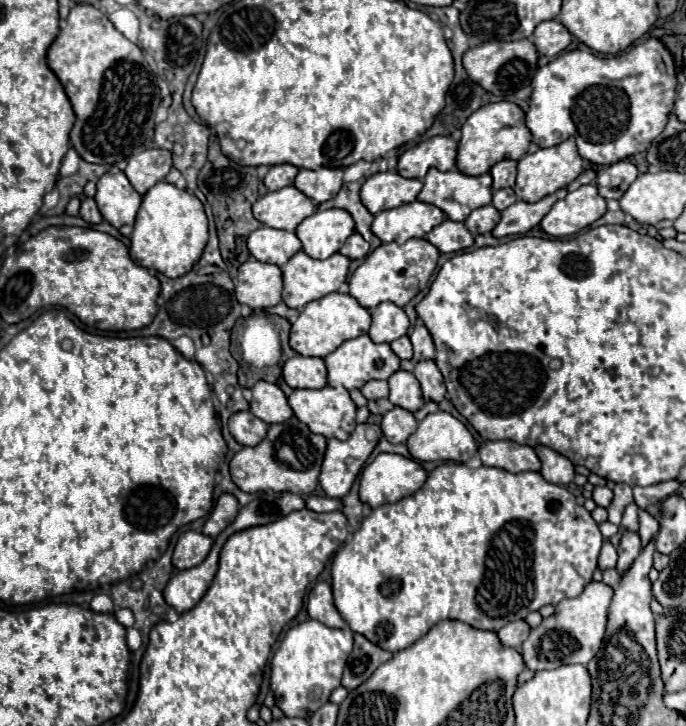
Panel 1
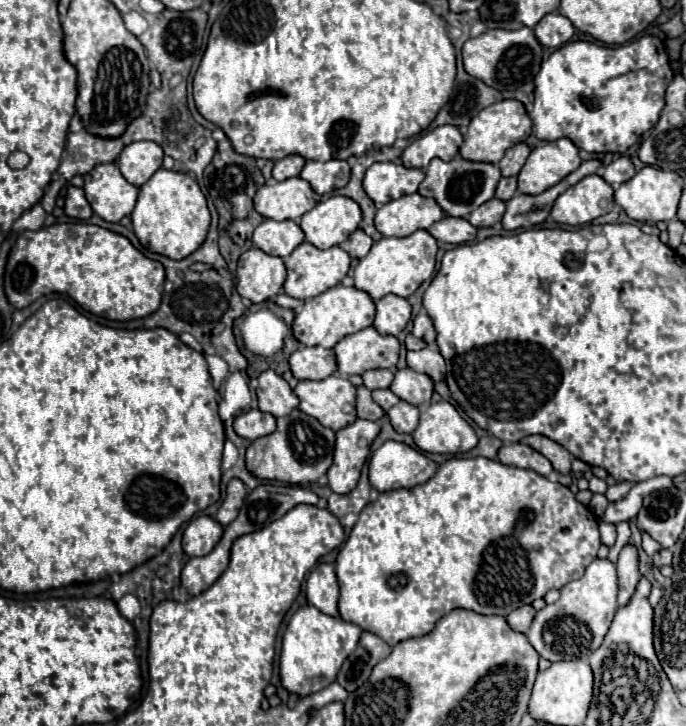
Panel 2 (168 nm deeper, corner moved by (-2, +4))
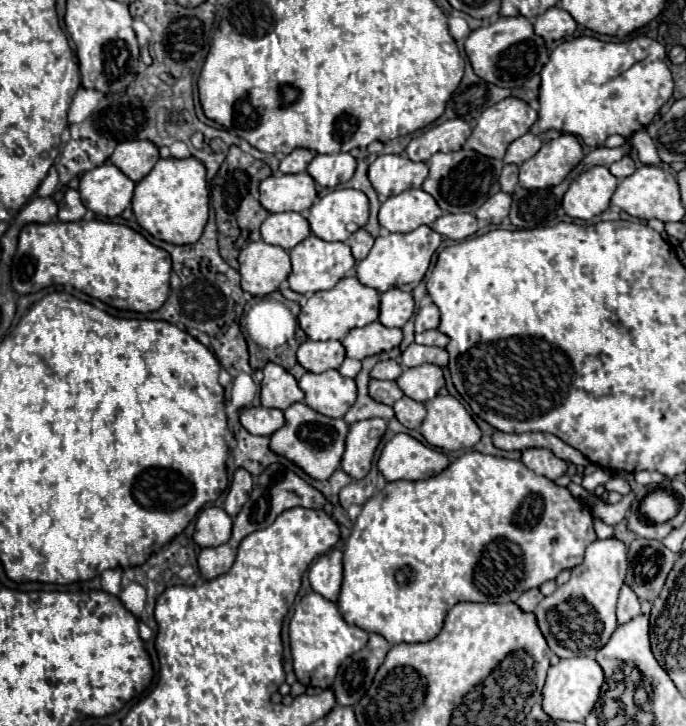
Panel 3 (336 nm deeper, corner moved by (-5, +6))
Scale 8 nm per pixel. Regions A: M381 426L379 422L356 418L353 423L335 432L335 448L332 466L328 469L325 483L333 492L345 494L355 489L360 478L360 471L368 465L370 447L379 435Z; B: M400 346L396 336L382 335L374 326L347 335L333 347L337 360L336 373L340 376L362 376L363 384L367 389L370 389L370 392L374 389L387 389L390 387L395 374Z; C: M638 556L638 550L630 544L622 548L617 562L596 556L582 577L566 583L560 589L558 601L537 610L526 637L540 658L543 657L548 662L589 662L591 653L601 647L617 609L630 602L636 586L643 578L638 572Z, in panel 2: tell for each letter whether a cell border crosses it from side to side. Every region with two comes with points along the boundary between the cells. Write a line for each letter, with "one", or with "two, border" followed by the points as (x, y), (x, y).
A: one
B: two, border (393, 371), (384, 367), (372, 368), (366, 370), (362, 375)
C: two, border (615, 562), (618, 583), (616, 603), (619, 607)

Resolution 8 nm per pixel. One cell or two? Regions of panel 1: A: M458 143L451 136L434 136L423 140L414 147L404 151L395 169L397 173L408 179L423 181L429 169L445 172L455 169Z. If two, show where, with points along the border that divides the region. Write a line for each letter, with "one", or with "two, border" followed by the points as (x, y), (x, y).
A: one

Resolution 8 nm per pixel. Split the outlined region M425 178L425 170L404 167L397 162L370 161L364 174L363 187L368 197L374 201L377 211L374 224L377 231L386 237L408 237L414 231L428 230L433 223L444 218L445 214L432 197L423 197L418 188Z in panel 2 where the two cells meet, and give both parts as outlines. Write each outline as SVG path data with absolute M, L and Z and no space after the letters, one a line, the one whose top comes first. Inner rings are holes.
M370 161L364 174L363 187L368 197L379 207L402 195L418 192L425 170L404 167L397 162Z
M416 192L379 206L374 224L383 236L402 238L420 229L428 230L444 216L435 199Z

